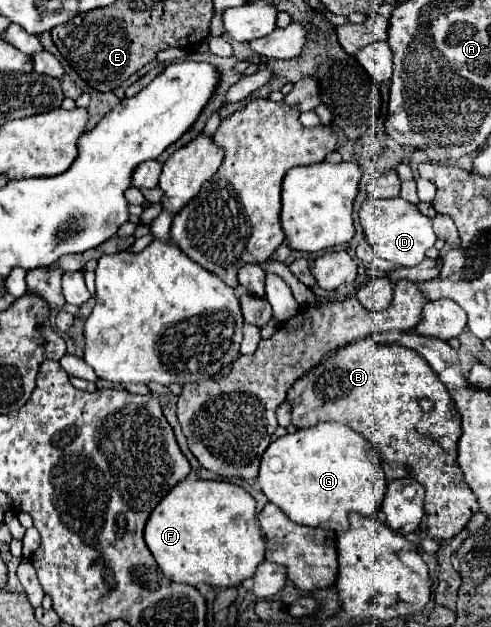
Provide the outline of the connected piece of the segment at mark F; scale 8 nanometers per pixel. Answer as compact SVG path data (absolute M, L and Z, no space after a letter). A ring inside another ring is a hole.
M181 480L151 512L145 524L145 542L165 576L169 576L173 582L191 586L197 586L199 582L219 588L239 586L245 578L255 574L255 566L265 556L265 542L261 540L261 532L257 528L255 500L249 492L231 482Z

